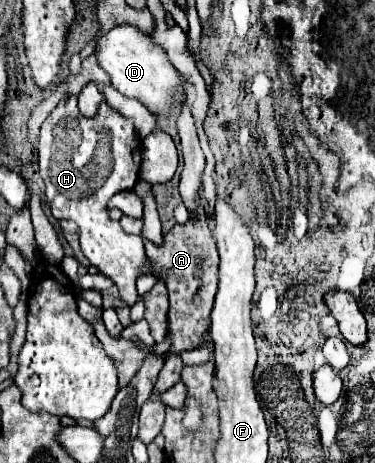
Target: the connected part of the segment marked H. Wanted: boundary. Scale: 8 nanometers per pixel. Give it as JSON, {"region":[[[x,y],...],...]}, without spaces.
{"region":[[[64,96],[40,128],[38,166],[38,172],[46,184],[52,214],[58,220],[66,218],[78,224],[84,256],[94,268],[116,282],[120,298],[126,306],[134,306],[140,300],[136,280],[146,262],[144,240],[142,236],[126,234],[120,222],[112,222],[108,218],[106,210],[106,202],[116,192],[132,190],[138,180],[140,136],[134,128],[134,120],[110,108],[106,100],[100,102],[96,116],[86,118],[76,106],[76,96]]]}

